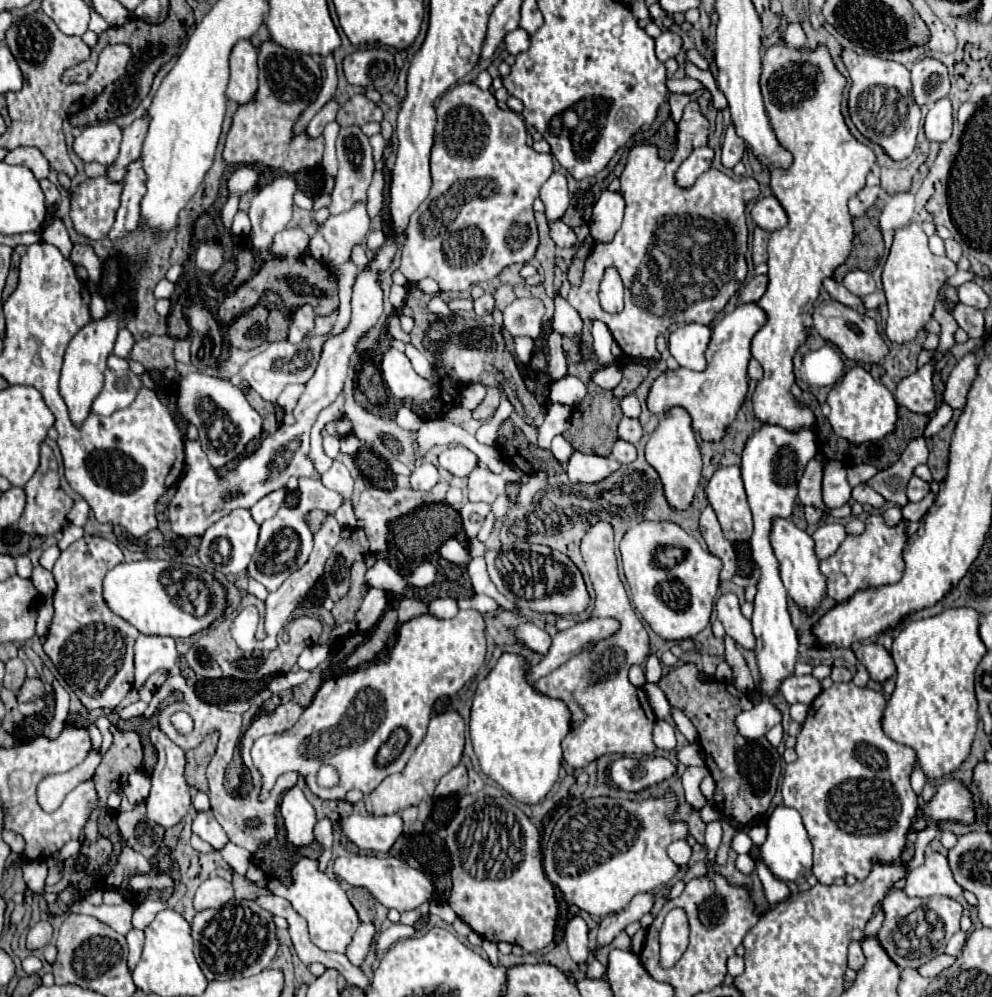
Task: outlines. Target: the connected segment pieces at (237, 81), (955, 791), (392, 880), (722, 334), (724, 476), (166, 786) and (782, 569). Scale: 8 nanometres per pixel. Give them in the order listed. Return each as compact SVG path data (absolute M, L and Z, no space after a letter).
M241 39L231 51L231 79L227 85L227 99L245 103L257 91L257 51L251 41Z
M945 781L939 787L939 791L933 795L929 805L923 805L923 809L925 809L925 817L921 821L913 823L913 827L917 831L923 829L927 819L933 819L933 821L955 819L955 821L963 821L963 823L975 821L971 793L969 793L967 785L963 785L959 781Z
M347 855L347 857L337 857L333 863L333 871L337 877L347 881L353 887L365 887L369 893L381 901L387 909L397 909L399 913L411 911L421 907L423 903L429 903L435 887L431 879L413 867L409 867L405 861L399 861L395 857L371 857L371 855Z
M755 303L753 305L737 305L735 311L727 313L715 327L711 335L711 343L707 349L707 369L697 373L685 367L663 371L651 385L647 397L647 409L651 415L665 417L671 407L683 407L691 417L691 427L699 433L701 441L719 443L729 427L729 423L737 417L745 397L747 397L747 363L751 359L751 339L765 323L765 313Z
M735 465L717 469L705 491L709 505L719 517L723 535L731 543L749 541L753 535L753 521L741 481L741 469Z
M153 727L151 731L151 743L157 749L157 765L151 773L151 793L147 797L147 817L161 827L169 829L175 827L189 811L191 807L191 797L189 797L189 783L183 777L183 767L185 767L185 753L179 745L175 745L161 729Z
M775 517L773 525L771 525L771 547L773 553L779 561L779 575L781 581L789 593L789 597L807 611L813 611L819 603L821 603L821 595L825 593L825 577L819 571L819 559L815 557L813 551L813 539L811 535L807 535L803 529L799 529L793 521L783 519L783 517Z

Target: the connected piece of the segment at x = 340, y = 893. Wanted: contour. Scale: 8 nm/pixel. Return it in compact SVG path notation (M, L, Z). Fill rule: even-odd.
M301 857L291 869L291 885L283 885L277 877L269 879L269 891L273 895L279 895L283 899L287 899L293 909L307 919L309 923L309 935L311 941L323 949L323 951L335 951L335 953L345 953L345 947L351 941L351 935L355 933L359 919L357 919L357 911L353 909L353 905L349 903L343 887L327 877L321 869L319 869L319 861L317 859L309 859L309 857Z

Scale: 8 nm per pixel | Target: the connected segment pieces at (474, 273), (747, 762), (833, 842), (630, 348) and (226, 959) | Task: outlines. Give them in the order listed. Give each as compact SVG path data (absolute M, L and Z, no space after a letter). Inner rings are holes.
M473 83L451 87L437 101L435 109L437 127L431 151L433 187L429 197L419 205L409 221L399 269L411 283L431 277L439 283L441 291L459 293L481 281L491 281L513 263L527 263L535 257L539 247L539 235L533 217L533 201L535 197L539 197L541 185L553 173L553 157L551 153L543 155L529 147L525 143L525 121L513 111L499 109L493 93L481 91Z
M689 661L673 667L667 675L663 675L659 687L665 691L669 703L675 709L681 709L691 719L699 733L699 745L705 751L705 765L717 785L717 809L731 815L741 825L765 813L777 789L777 781L781 775L781 757L775 747L765 741L765 737L749 741L737 733L733 725L735 717L741 713L743 707L753 707L747 695L737 691L733 683L701 681L699 669L695 667L695 663Z
M833 683L829 689L825 689L811 705L809 705L809 713L807 713L807 719L801 727L801 733L797 735L797 745L795 745L795 751L797 751L797 761L795 763L789 763L785 767L783 773L781 793L783 803L789 805L789 807L795 807L801 817L803 817L803 825L809 833L809 839L813 843L813 875L817 877L817 881L821 885L831 885L835 879L839 877L845 877L845 875L853 875L855 879L867 879L869 873L871 873L871 867L875 861L883 861L883 863L897 863L903 849L905 849L905 843L907 843L907 833L909 833L909 827L911 827L911 821L915 817L915 809L917 809L917 797L909 785L909 775L911 771L915 769L917 765L917 757L913 753L913 749L909 749L907 745L901 745L901 743L895 743L893 739L889 739L883 729L881 729L881 713L885 709L887 701L883 697L883 693L879 691L873 691L869 687L855 687L853 683Z
M679 141L679 147L677 147L675 155L673 155L669 161L663 161L663 159L659 159L657 155L641 155L641 157L637 157L637 159L627 159L627 165L625 165L625 169L623 169L623 173L621 173L621 177L619 177L619 179L621 179L621 193L623 193L625 203L627 203L627 207L625 207L625 217L623 217L623 225L621 225L621 229L615 233L615 237L613 237L611 241L607 241L607 243L593 243L593 249L591 249L587 261L585 261L585 271L583 271L581 285L579 285L579 287L571 287L569 297L567 297L569 305L581 315L583 321L585 321L585 319L591 319L591 321L599 319L599 321L603 321L603 323L609 327L609 331L611 331L613 339L617 341L617 345L621 347L621 351L627 353L629 357L647 359L647 361L659 359L659 353L657 353L657 337L659 337L659 335L667 333L667 329L669 329L671 325L675 325L675 323L693 323L693 321L695 321L695 323L709 325L711 319L727 305L727 301L731 299L731 295L735 295L735 293L741 289L741 281L745 281L745 273L747 273L747 263L745 263L745 251L747 251L745 203L753 201L753 199L759 195L759 185L757 185L757 181L755 181L753 177L743 177L743 179L737 179L737 181L731 179L731 177L727 177L725 173L721 173L721 171L726 170L722 163L721 169L719 169L719 167L713 167L720 171L707 171L707 173L703 173L691 187L681 187L681 185L677 185L675 173L677 173L677 169L679 169L679 165L691 155L691 151L693 151L695 147L697 147L697 145L695 145L693 141L685 141L685 145L681 145L681 141ZM607 267L615 267L617 273L619 273L621 279L623 279L623 285L625 285L625 311L621 311L621 313L617 313L617 315L605 313L605 311L595 303L595 281L601 281L601 279L603 279L603 273L605 273Z
M231 899L227 905L219 909L205 909L199 911L191 923L193 929L193 939L195 939L195 957L197 963L207 977L207 981L227 981L227 979L241 979L241 977L251 977L261 973L265 967L269 967L271 959L277 953L277 933L275 933L275 923L269 911L261 909L255 901L235 901Z

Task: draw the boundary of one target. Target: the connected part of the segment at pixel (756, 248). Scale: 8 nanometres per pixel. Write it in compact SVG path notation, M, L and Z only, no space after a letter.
M757 227L753 233L753 263L755 265L767 261L767 241L769 241L769 233Z

